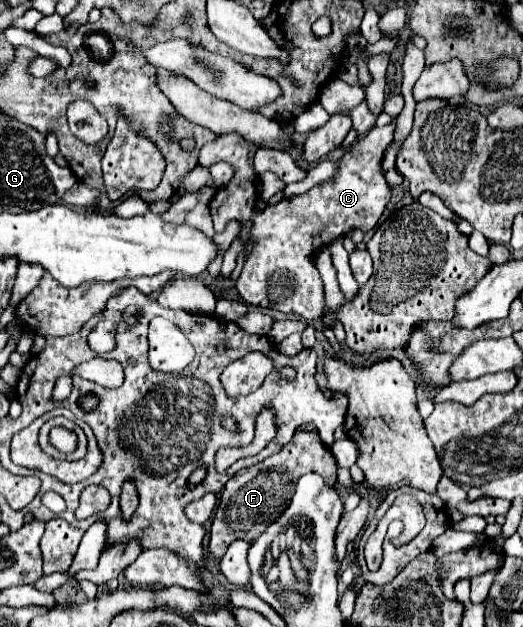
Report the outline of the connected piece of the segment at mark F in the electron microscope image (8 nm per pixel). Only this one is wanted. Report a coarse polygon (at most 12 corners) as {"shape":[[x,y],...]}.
{"shape":[[296,431],[282,451],[240,469],[224,487],[210,531],[222,559],[286,509],[296,481],[336,483],[318,433]]}

